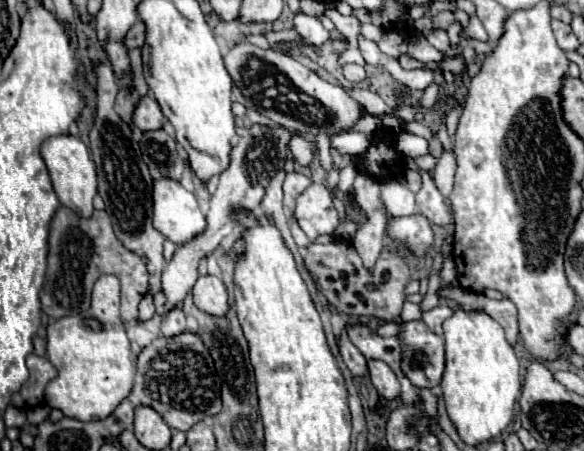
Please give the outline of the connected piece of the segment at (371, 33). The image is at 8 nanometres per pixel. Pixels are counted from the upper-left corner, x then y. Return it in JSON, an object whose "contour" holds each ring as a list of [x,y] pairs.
{"contour":[[[362,23],[360,33],[363,33],[365,38],[378,42],[383,37],[385,31],[381,26],[377,27],[371,23]]]}

